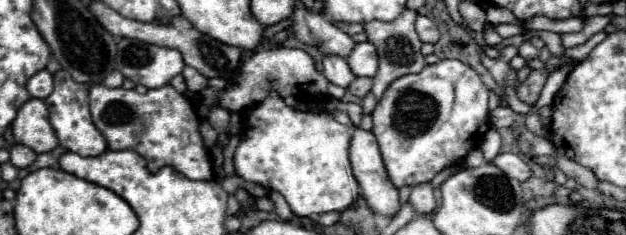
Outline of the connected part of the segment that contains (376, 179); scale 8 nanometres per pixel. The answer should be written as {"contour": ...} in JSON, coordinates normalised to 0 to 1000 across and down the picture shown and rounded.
{"contour":[[[565,545],[559,604],[559,689],[588,885],[597,911],[633,919],[639,894],[636,800],[620,757],[604,604],[594,562]]]}

